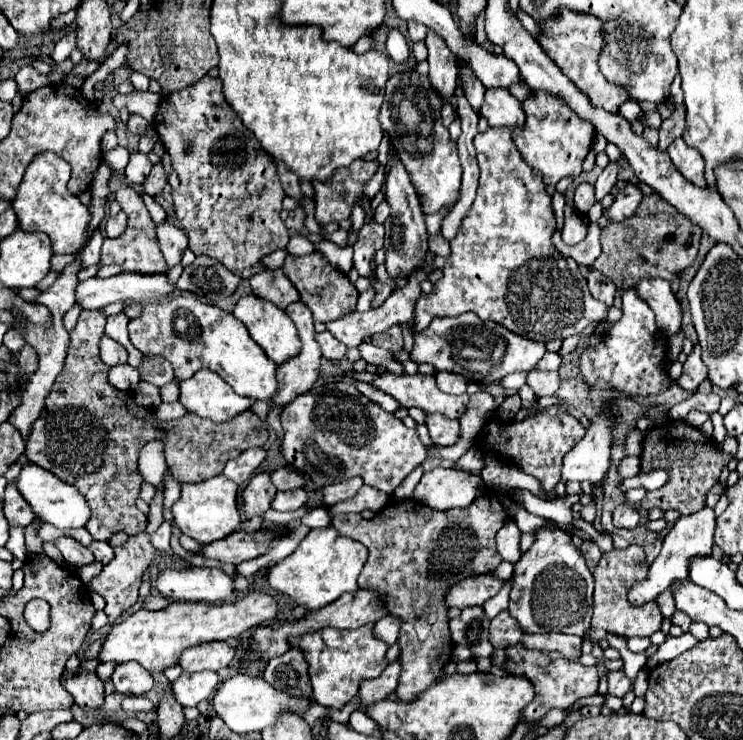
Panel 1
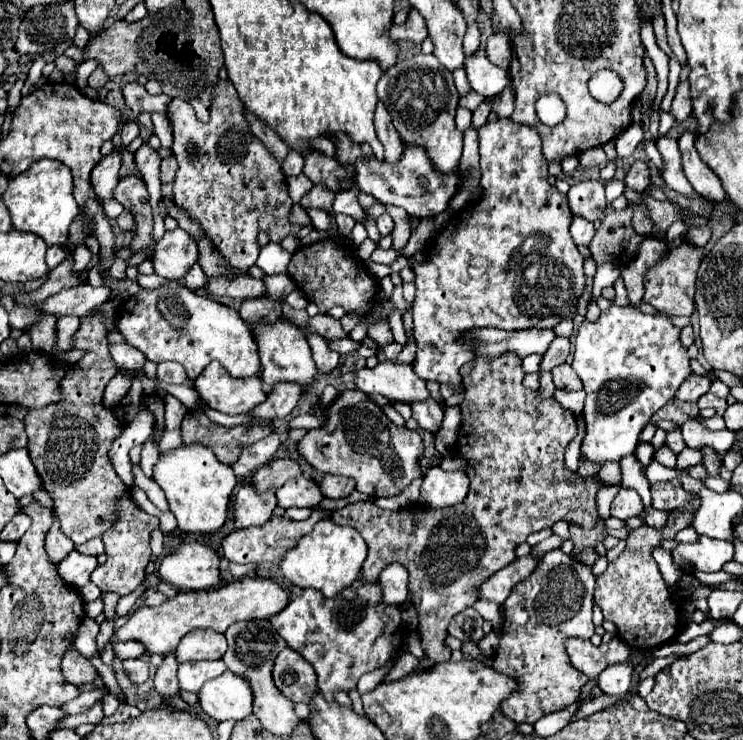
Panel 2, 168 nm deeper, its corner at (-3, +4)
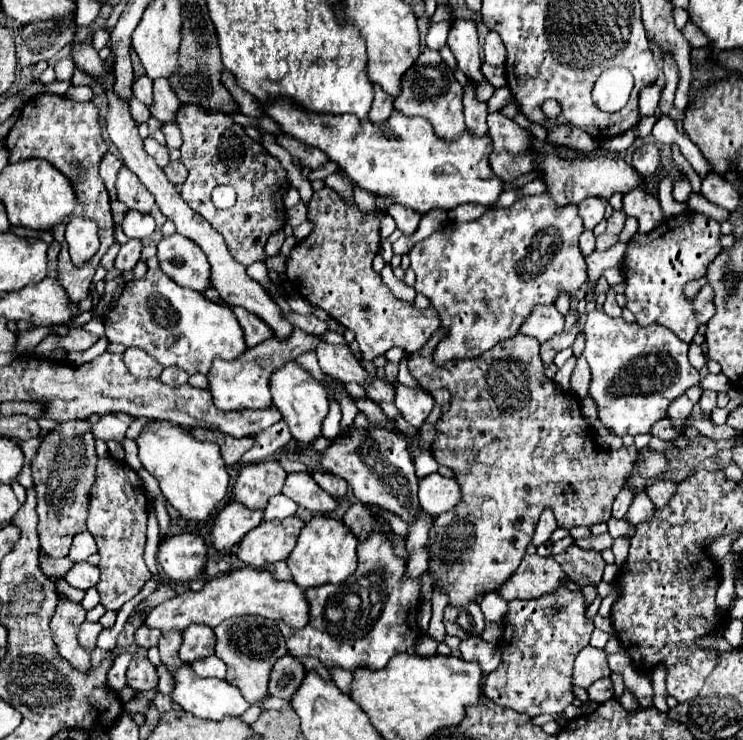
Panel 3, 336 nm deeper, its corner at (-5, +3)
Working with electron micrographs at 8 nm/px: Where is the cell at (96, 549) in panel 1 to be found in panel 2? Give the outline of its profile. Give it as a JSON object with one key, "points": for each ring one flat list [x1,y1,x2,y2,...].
{"points":[[93,538,93,540,85,542,83,546,79,546,79,552,83,552,83,554,93,554,93,556,101,556,101,554,105,554,103,540,101,540,101,538]]}

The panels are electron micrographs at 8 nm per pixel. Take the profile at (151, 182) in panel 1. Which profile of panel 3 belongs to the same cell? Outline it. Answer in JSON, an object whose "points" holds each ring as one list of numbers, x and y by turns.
{"points":[[171,161,163,171,165,171,167,179,169,179,173,185,181,185,181,183,187,179,187,169,185,169,185,165,183,165,181,161]]}

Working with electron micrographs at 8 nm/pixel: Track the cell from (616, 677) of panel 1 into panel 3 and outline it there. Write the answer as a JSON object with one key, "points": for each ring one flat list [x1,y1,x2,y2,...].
{"points":[[599,679,595,681,591,687,587,687,587,695,591,701,595,703,603,703,607,699,613,697,613,685,611,685,611,679]]}

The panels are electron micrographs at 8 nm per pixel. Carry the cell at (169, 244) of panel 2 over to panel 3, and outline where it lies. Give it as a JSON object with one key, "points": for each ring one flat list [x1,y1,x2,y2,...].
{"points":[[173,233,157,245,163,273,181,287,205,291,211,287,211,269,205,253,191,239]]}

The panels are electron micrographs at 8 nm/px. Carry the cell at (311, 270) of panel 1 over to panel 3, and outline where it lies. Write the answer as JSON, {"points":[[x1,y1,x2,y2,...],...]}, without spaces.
{"points":[[335,189,315,191,307,213,313,229,307,239,293,247,285,269,285,275,303,299,355,333,365,361,373,361,391,347,413,353,421,349,439,327,435,309,417,309,397,299,381,281,381,275,373,271,371,261,381,247,379,223,383,215,383,211,361,211,355,203,347,203]]}

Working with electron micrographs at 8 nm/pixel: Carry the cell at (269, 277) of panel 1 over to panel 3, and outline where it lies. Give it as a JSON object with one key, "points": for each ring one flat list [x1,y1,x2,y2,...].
{"points":[[231,307,231,311,235,313,241,329,243,329,243,337,245,337,245,343,249,347,255,347,257,343,265,341,271,337,271,329,267,325,263,325,263,321,259,317,255,317,253,313,247,313,245,309,241,307]]}

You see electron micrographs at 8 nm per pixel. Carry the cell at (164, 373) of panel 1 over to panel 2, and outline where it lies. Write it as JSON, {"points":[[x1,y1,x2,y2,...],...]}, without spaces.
{"points":[[161,362,157,364,157,378,167,384,187,384,189,378,185,374,185,368,177,362]]}

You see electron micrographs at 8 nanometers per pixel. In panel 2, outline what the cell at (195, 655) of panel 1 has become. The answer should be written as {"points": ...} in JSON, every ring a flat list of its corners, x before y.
{"points":[[195,630,189,636,183,636,181,644,175,650,177,662,195,662,195,660,219,660,227,652,227,640,219,632]]}

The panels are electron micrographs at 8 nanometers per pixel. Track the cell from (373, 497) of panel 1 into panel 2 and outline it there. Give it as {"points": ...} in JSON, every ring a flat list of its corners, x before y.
{"points":[[313,510,311,516,303,522,295,522,287,516,273,516,269,522,265,522,263,526,251,526,251,528,243,528,243,530,233,530,229,536,223,538,223,556,229,562,237,562,237,564,261,564,261,562,273,562,283,558,283,554,293,548,293,544,299,542,299,538,303,538,305,534,309,534,313,530,313,526,323,520,323,518,331,518,331,510]]}

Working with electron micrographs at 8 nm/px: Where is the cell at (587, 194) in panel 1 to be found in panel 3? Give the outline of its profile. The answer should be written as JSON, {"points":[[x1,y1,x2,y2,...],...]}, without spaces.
{"points":[[589,197,577,205,579,215,585,223,585,229,593,229,597,223,601,223,605,219,605,205,607,205,607,201,603,201,599,197]]}

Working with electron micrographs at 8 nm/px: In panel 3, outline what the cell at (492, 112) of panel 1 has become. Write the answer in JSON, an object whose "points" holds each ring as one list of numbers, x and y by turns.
{"points":[[457,19,455,25,449,29,447,45,453,51,459,69,473,81,483,83,485,77,481,73,481,61,479,61,479,41,477,41,477,27,469,19]]}

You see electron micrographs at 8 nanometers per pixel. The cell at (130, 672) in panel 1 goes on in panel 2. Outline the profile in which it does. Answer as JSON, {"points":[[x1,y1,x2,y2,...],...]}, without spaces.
{"points":[[143,658,125,660,123,662,123,668,125,668,129,680,135,682,135,684,143,684,149,678,149,666,147,666,147,662]]}

